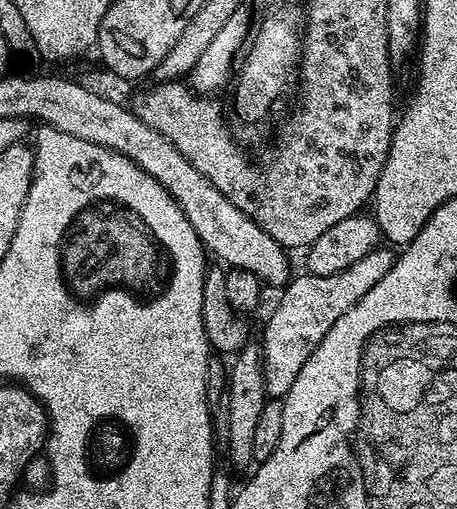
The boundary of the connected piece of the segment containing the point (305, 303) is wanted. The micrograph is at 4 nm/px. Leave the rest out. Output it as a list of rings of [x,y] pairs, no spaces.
[[[373,250],[367,257],[363,257],[363,261],[355,261],[355,265],[351,265],[351,269],[343,269],[343,273],[331,273],[331,277],[302,273],[298,279],[297,276],[290,278],[289,282],[285,284],[280,292],[282,295],[281,300],[277,303],[277,308],[270,313],[269,320],[265,323],[265,336],[262,337],[261,343],[259,342],[261,372],[265,382],[265,394],[268,398],[281,399],[289,392],[295,377],[299,377],[299,369],[303,369],[303,365],[307,365],[307,357],[311,357],[311,353],[315,353],[319,341],[323,341],[323,337],[327,337],[327,329],[331,329],[331,325],[335,325],[335,321],[339,321],[339,317],[343,317],[343,313],[347,313],[347,309],[354,307],[359,301],[359,297],[363,297],[363,293],[367,293],[367,289],[371,289],[371,285],[375,285],[375,281],[379,281],[379,277],[383,277],[383,273],[387,273],[387,269],[391,269],[395,258],[394,252],[381,250]]]

